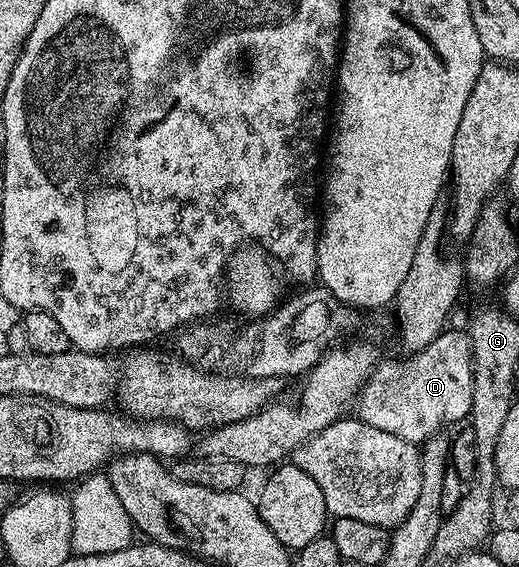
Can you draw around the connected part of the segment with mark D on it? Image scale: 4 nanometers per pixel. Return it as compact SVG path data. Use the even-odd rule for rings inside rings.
M446 330L440 336L435 338L435 342L431 342L431 346L427 346L419 352L414 352L408 357L409 360L404 364L401 360L385 360L382 359L374 368L373 373L367 378L367 382L362 385L360 392L355 397L356 419L362 420L367 426L375 426L375 430L387 430L387 434L395 434L395 438L403 438L403 442L411 442L418 446L424 445L426 440L430 440L432 436L438 435L442 431L444 424L460 425L466 419L471 410L471 402L473 401L473 347L469 341L468 331L452 332Z

